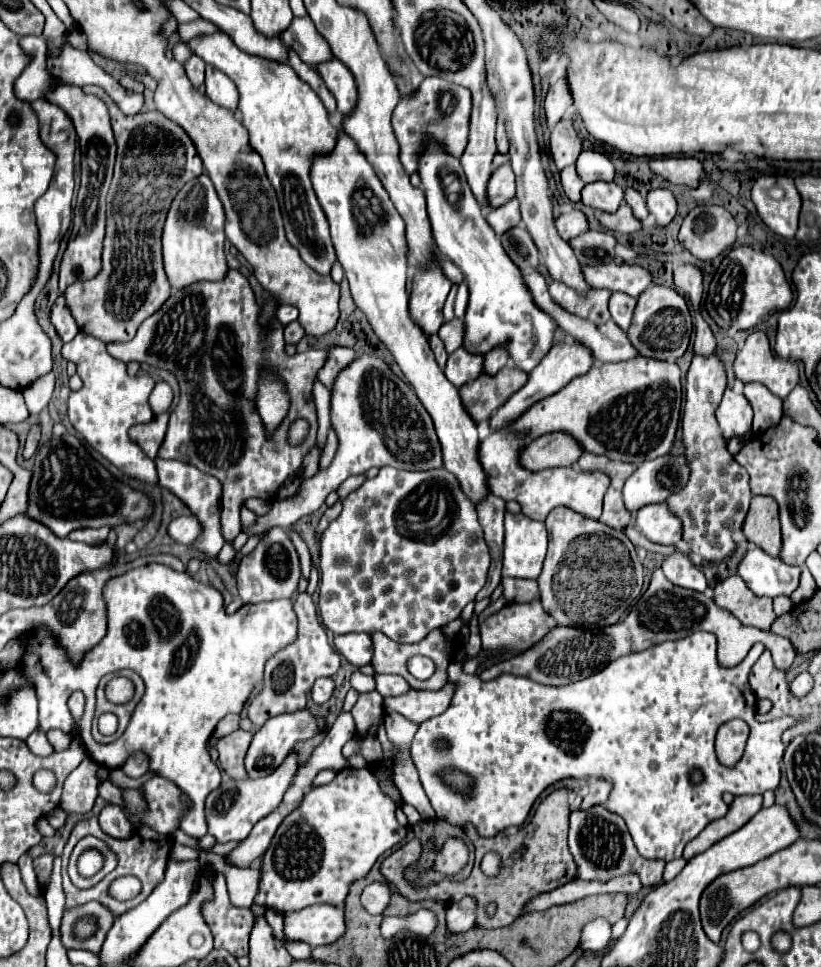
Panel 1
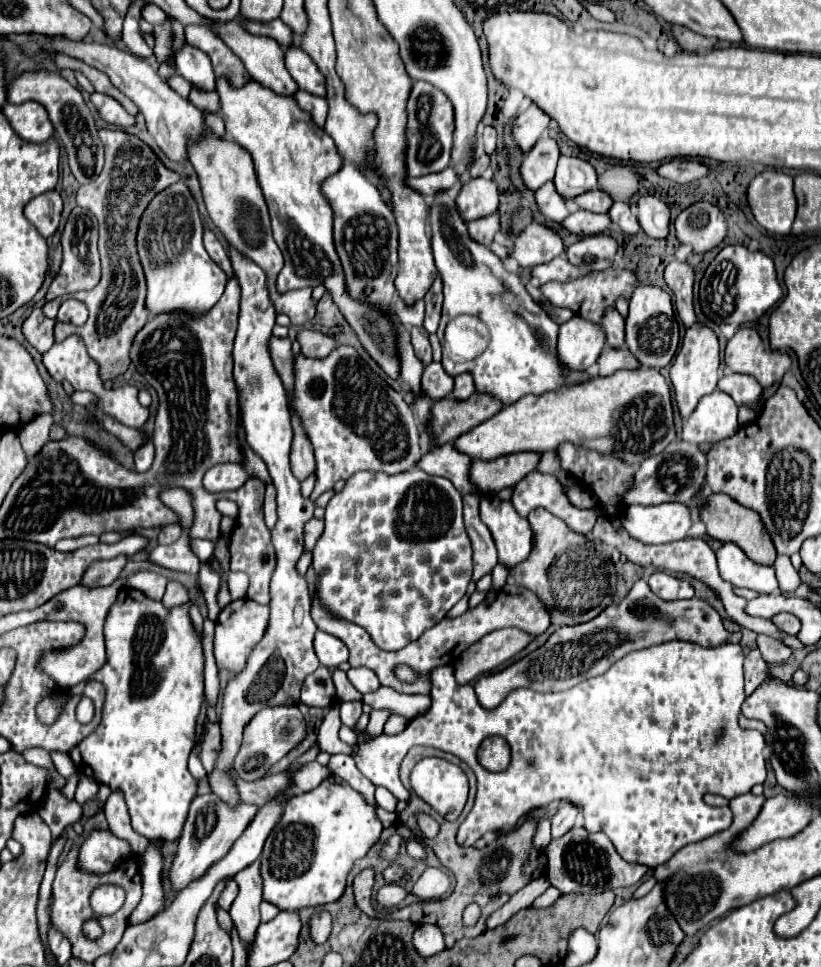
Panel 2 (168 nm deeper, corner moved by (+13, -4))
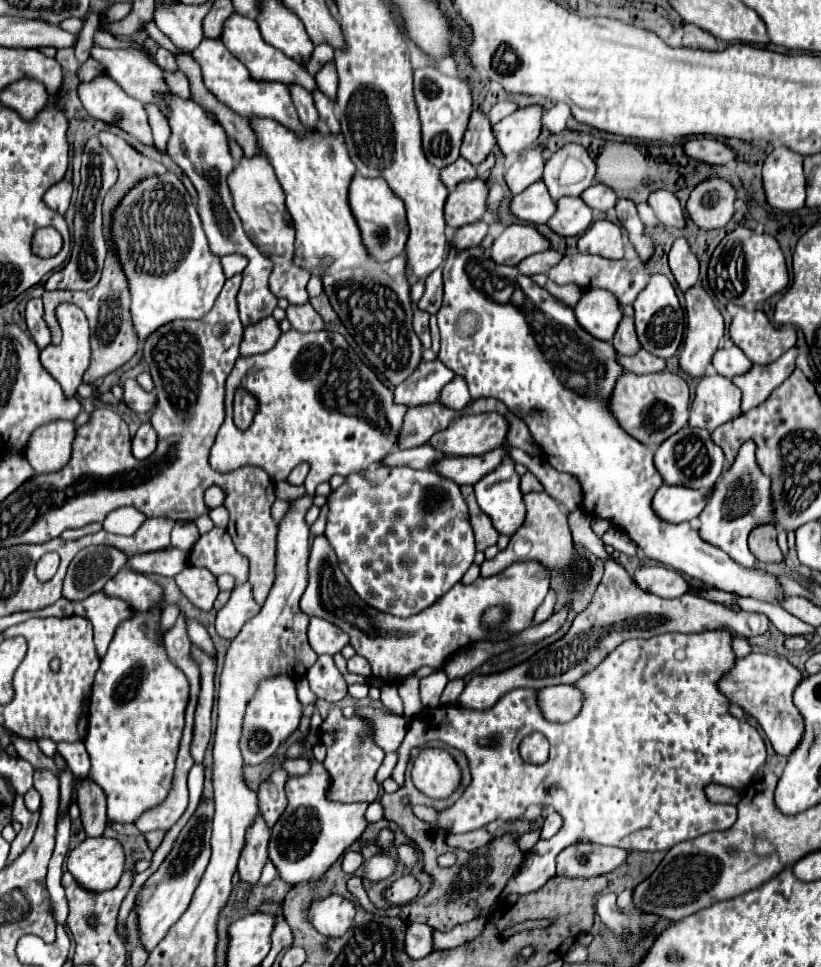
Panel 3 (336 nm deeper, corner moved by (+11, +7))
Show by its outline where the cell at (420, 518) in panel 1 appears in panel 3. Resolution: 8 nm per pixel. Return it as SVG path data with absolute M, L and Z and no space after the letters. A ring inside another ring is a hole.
M373 465L363 473L347 477L345 483L329 495L325 537L331 541L331 547L339 557L339 567L355 593L367 601L367 605L395 617L411 617L423 611L427 605L433 605L465 575L475 555L473 529L459 485L439 477L431 469L387 469Z

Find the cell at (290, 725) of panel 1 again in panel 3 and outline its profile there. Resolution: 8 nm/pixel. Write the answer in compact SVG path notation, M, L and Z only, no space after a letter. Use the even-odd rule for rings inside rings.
M275 675L259 681L255 695L249 699L243 719L243 733L241 733L241 755L245 765L259 765L269 759L277 747L297 729L299 719L303 715L303 707L297 699L295 681L287 675Z

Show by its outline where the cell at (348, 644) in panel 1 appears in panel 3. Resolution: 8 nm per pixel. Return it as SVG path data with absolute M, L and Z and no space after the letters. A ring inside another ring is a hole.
M311 617L307 637L309 637L309 645L313 647L313 651L317 655L323 655L323 653L335 655L349 643L349 637L343 629L331 625L329 621L319 619L319 617Z

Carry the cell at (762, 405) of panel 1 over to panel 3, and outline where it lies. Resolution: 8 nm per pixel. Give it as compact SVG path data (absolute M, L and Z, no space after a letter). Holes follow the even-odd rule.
M731 345L731 347L723 347L723 349L717 349L713 359L711 359L711 367L723 375L723 377L733 377L733 375L739 375L739 373L745 373L745 369L751 369L751 361L745 357L745 353Z

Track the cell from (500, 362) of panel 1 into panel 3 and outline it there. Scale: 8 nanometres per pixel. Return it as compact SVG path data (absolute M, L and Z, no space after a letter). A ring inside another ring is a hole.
M455 377L451 383L445 385L445 389L439 395L441 405L447 405L453 411L461 411L469 405L471 395L467 393L467 385L463 385L463 381L459 381L459 377Z

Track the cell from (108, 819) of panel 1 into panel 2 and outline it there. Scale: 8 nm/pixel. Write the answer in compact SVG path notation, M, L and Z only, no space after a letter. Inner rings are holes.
M95 828L83 840L83 846L79 852L79 866L85 872L105 874L113 870L115 864L121 864L121 860L125 860L125 856L129 854L131 854L131 846L127 840L117 838L109 830Z

